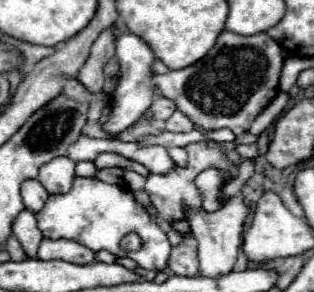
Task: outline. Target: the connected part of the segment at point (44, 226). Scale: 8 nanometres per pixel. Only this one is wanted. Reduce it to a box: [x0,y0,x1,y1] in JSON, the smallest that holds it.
[36,178,172,270]

